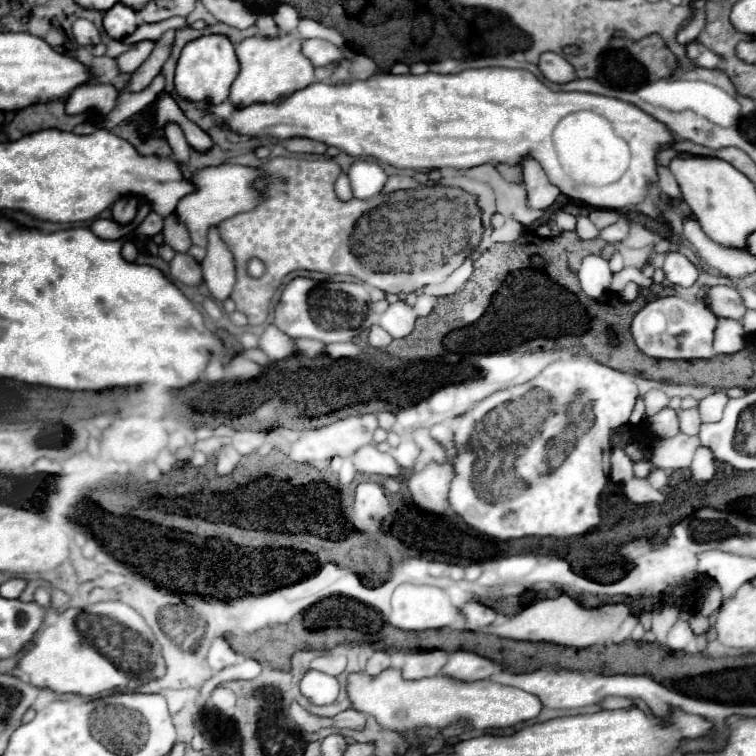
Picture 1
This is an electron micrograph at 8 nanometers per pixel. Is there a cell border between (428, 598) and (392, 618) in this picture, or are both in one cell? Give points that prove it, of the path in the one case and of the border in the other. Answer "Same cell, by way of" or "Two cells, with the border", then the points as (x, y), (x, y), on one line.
Same cell, by way of (410, 609)

